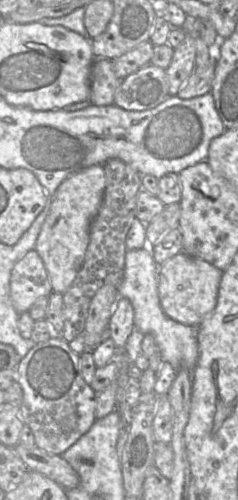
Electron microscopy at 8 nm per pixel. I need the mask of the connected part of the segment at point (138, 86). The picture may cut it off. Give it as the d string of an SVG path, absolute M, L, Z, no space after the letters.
M148 64L122 80L115 92L114 105L130 111L145 111L157 107L168 97L165 70Z

